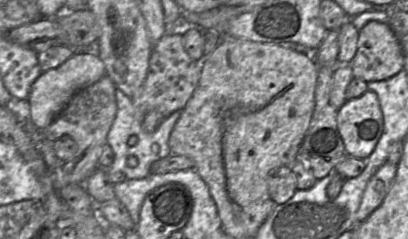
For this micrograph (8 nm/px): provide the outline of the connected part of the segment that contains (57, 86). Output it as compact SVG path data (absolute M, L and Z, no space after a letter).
M77 52L54 69L42 71L31 86L27 101L30 107L31 121L38 130L43 130L63 110L73 95L99 81L105 75L105 66L92 52Z

